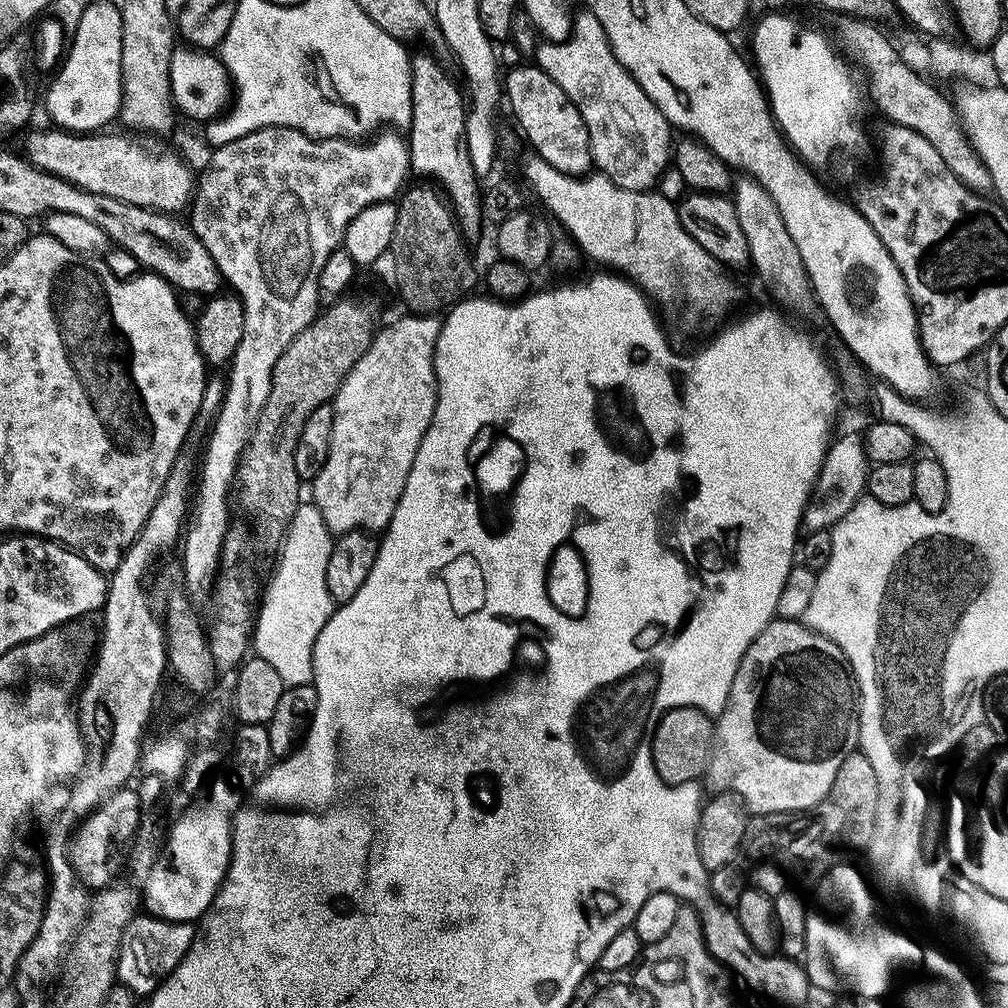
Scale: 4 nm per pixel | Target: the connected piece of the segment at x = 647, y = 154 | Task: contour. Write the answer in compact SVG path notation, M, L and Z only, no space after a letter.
M587 10L581 11L573 19L572 34L561 44L551 42L541 43L536 49L535 63L543 72L550 74L562 91L570 97L570 102L578 106L582 118L586 118L586 130L590 130L590 146L592 147L592 163L595 171L601 176L610 178L614 186L622 190L635 192L650 192L659 185L661 176L669 171L674 160L674 129L668 119L654 106L654 102L638 86L638 82L618 62L614 50L608 41L606 30L602 22L594 13Z

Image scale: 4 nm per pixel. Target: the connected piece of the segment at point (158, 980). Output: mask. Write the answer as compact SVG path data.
M155 914L137 916L134 922L130 922L130 930L126 930L126 938L118 958L116 978L119 987L128 988L138 998L152 997L176 973L178 966L182 966L197 939L196 924L170 922Z

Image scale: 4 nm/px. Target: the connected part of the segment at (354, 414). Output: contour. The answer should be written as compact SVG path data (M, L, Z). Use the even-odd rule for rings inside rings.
M408 314L405 317L405 320L396 320L389 328L381 327L377 331L370 350L357 362L352 373L345 378L344 384L340 387L340 392L332 404L334 410L334 434L330 438L330 454L326 458L326 466L322 470L322 474L318 474L318 478L311 485L312 496L310 496L310 500L322 514L328 531L336 538L351 532L383 534L388 531L390 522L398 510L398 502L406 490L410 470L414 470L414 458L418 458L418 450L430 430L430 422L434 422L434 410L436 409L436 347L438 346L442 320L439 315L418 316Z

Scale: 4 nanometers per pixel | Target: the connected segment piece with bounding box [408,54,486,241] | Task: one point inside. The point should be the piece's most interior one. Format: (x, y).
(438, 148)

